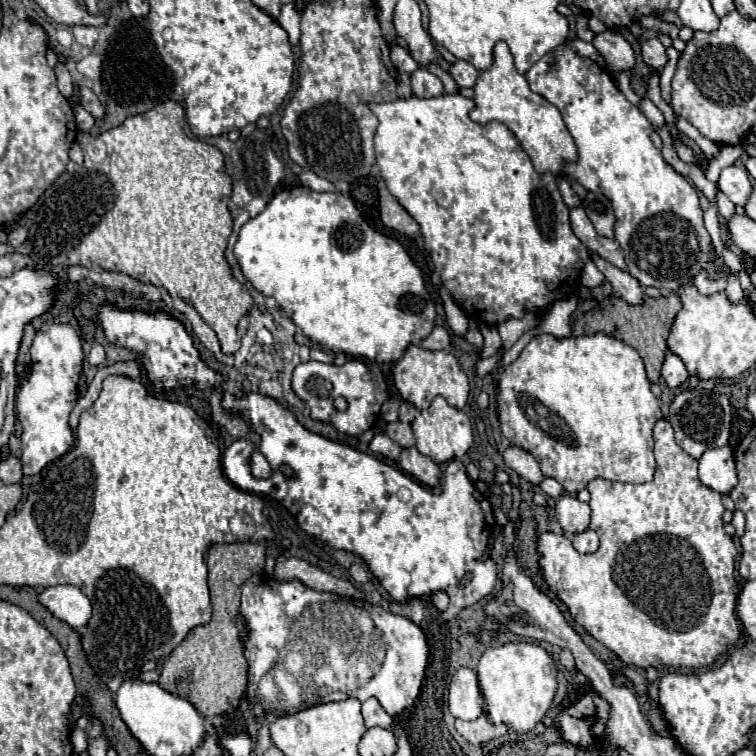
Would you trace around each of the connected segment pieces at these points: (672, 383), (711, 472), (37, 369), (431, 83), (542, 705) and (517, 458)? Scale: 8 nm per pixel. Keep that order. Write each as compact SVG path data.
M672 352L666 354L666 360L662 364L662 378L666 382L666 386L670 390L678 388L680 384L684 384L688 380L688 372L686 372L686 366L682 364L682 360L678 356L674 356Z
M720 446L720 448L706 450L698 460L698 472L704 486L720 494L728 494L738 482L732 448Z
M42 324L30 348L32 370L16 396L16 416L22 424L22 464L24 474L34 476L52 460L64 456L74 446L68 416L76 404L76 384L82 372L82 342L70 324Z
M418 68L412 74L412 92L420 98L428 98L428 96L440 96L444 92L444 86L440 82L438 76L430 74L426 68Z
M508 642L488 648L478 664L478 682L490 722L506 724L516 732L530 732L548 712L556 694L556 662L534 642Z
M510 446L510 448L504 450L504 462L506 462L508 468L512 468L524 480L528 480L532 484L540 484L542 472L540 472L540 466L530 452L524 452L522 448Z

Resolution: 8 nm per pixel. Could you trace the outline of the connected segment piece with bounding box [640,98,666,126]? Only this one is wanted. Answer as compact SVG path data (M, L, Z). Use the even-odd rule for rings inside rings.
M644 98L642 100L642 104L640 104L640 110L642 110L642 114L654 124L654 126L664 126L666 122L664 122L664 116L662 116L662 112L648 100L648 98Z

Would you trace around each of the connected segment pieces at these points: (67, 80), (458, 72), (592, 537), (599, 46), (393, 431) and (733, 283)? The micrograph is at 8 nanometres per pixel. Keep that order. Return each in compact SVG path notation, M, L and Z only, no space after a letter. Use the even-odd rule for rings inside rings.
M58 62L58 64L54 66L54 72L56 72L56 78L58 78L58 90L60 90L66 98L70 98L72 92L74 92L74 82L72 82L72 76L70 76L68 68L66 68L62 62Z
M458 60L458 62L450 64L448 72L450 72L450 76L454 78L454 82L456 82L460 88L462 88L462 86L472 88L474 82L476 82L476 78L478 78L478 70L476 70L472 64L464 62L464 60Z
M584 530L580 534L574 536L572 540L574 548L580 552L580 554L588 554L588 552L596 552L598 550L598 534L594 530Z
M602 32L594 36L592 44L606 58L606 62L610 62L610 70L634 68L634 50L622 34Z
M392 422L386 426L386 436L392 438L396 444L400 444L402 448L410 448L414 446L414 436L412 436L412 428L410 424L404 424L404 422Z
M728 275L728 286L725 292L732 302L739 302L743 298L743 289L736 276Z

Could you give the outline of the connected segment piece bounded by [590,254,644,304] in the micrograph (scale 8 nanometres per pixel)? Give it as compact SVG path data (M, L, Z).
M590 254L592 260L596 260L596 268L606 276L606 280L612 284L612 290L624 298L628 304L642 304L644 302L644 288L636 278L632 278L628 272L622 272L620 268L608 264L604 258Z

